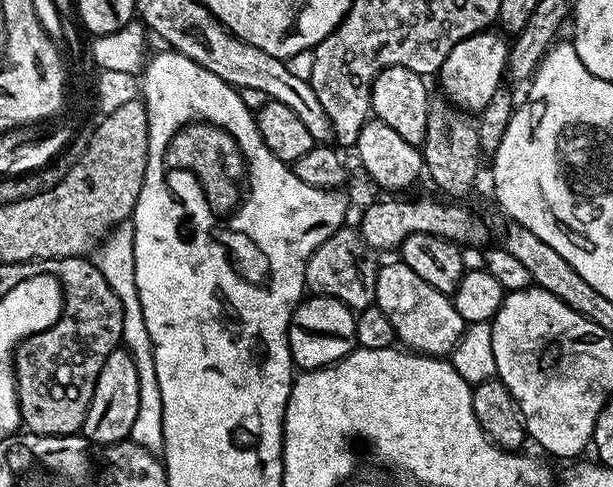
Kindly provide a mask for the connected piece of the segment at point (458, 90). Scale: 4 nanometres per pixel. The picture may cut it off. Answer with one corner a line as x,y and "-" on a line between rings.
494,31
477,32
452,46
448,58
444,58
441,70
436,73
436,80
442,83
441,95
466,114
481,113
491,101
492,94
503,87
510,44
502,41
501,31

